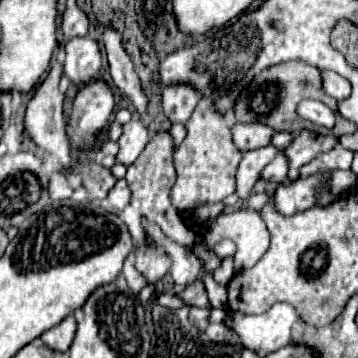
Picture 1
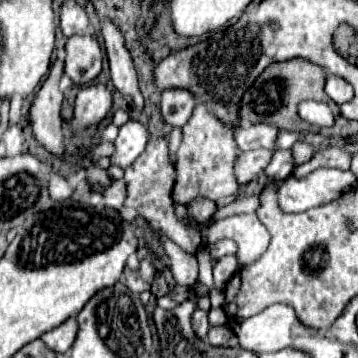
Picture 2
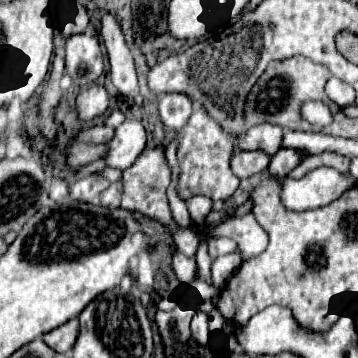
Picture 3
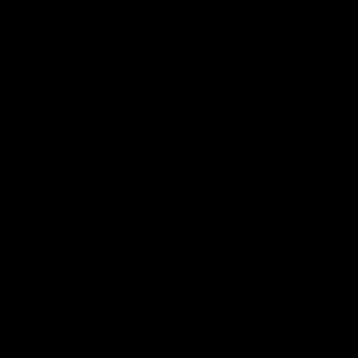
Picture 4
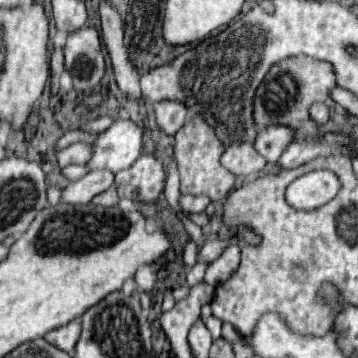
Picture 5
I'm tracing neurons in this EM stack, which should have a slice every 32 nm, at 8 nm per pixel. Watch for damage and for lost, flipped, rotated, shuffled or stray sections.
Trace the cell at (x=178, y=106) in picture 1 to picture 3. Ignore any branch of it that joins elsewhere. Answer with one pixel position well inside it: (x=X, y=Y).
(x=174, y=109)

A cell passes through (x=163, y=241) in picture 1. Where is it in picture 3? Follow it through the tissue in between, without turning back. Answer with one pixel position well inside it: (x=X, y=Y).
(x=186, y=269)

